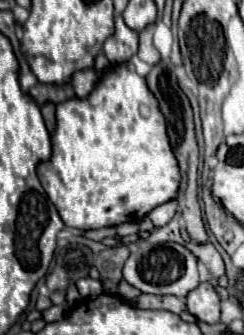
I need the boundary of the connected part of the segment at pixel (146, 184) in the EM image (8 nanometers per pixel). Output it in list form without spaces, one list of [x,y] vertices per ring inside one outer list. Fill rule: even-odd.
[[[130,62],[124,66],[110,66],[86,100],[72,98],[56,106],[52,158],[38,166],[38,176],[64,224],[80,230],[138,222],[152,208],[176,198],[180,172],[166,134],[166,120],[146,80],[134,72]]]

